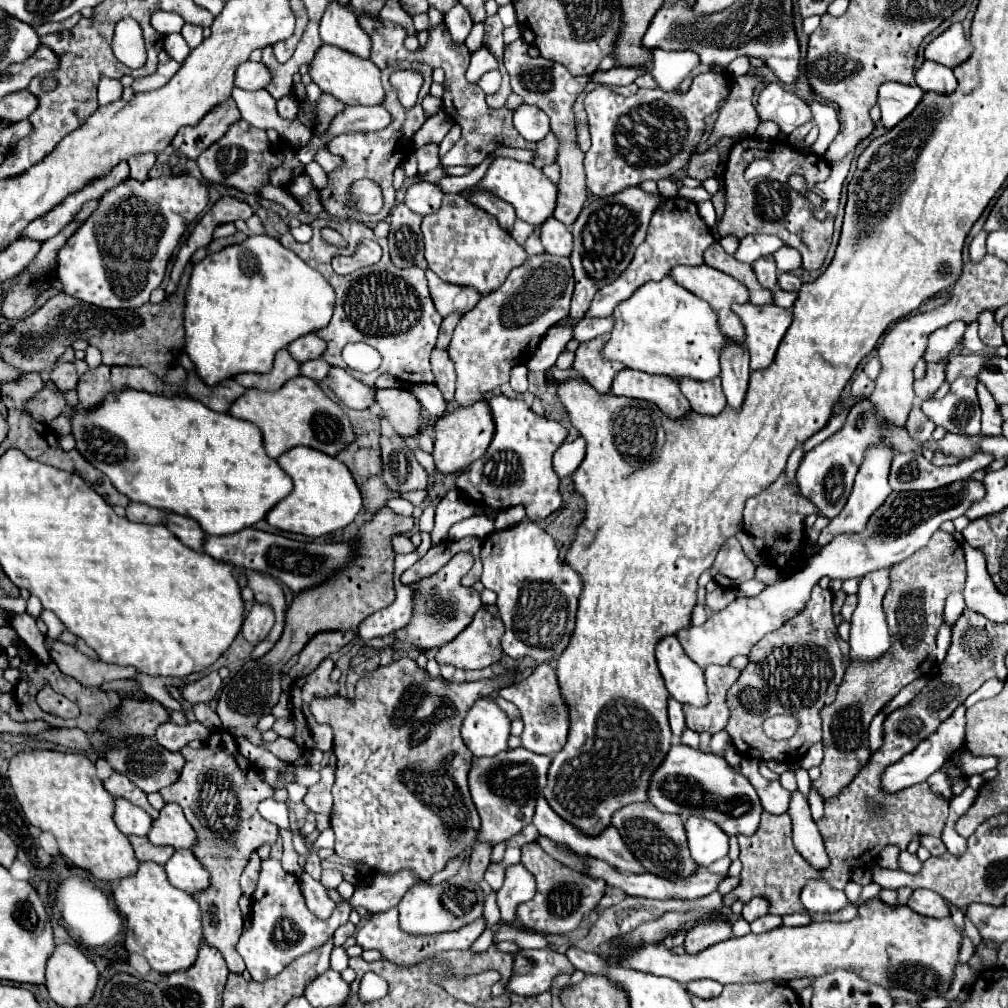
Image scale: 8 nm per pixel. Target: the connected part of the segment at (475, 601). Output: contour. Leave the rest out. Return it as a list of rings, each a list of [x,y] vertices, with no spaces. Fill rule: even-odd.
[[[459,552],[453,558],[453,562],[449,562],[445,568],[437,572],[437,576],[431,576],[419,582],[419,590],[415,592],[413,620],[401,632],[395,632],[401,644],[405,646],[419,644],[425,650],[441,648],[471,624],[475,612],[481,608],[479,594],[473,588],[461,586],[461,578],[471,570],[471,566],[473,566],[473,556],[469,552]]]

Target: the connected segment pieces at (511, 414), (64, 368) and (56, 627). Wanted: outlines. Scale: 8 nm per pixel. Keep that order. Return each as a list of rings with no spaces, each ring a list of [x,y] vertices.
[[[499,394],[491,398],[489,404],[497,424],[497,432],[487,452],[479,460],[475,460],[463,474],[459,474],[455,486],[469,498],[469,502],[477,506],[507,510],[521,504],[529,520],[545,520],[563,506],[559,478],[553,470],[551,460],[555,450],[565,442],[567,430],[555,420],[537,416],[519,398],[507,398]]]
[[[55,364],[55,368],[51,370],[49,380],[55,384],[55,388],[59,392],[67,392],[67,390],[75,390],[77,388],[77,372],[73,364]]]
[[[43,610],[43,614],[41,614],[41,620],[47,624],[47,628],[49,628],[49,632],[47,632],[47,636],[49,638],[55,638],[57,640],[57,636],[63,632],[63,624],[61,624],[61,620],[51,612],[51,610]]]

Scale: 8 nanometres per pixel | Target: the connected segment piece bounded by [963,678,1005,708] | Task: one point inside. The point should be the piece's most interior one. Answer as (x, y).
(991, 688)

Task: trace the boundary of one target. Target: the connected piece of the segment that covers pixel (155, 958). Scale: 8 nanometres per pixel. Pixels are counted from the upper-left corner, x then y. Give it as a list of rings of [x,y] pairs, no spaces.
[[[153,862],[141,864],[135,876],[113,886],[113,896],[119,914],[127,920],[125,948],[129,952],[141,954],[159,974],[183,972],[195,964],[203,940],[201,908],[191,894],[169,884],[163,866]]]

